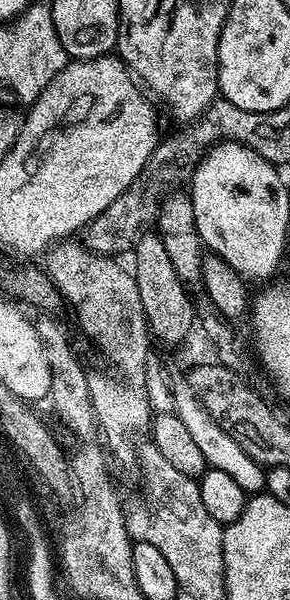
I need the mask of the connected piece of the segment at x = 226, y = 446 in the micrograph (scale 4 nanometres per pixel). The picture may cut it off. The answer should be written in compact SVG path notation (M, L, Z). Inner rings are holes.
M172 368L168 379L170 381L170 389L172 391L173 412L185 424L185 428L189 429L189 434L193 437L194 443L201 449L205 464L212 469L224 471L226 475L233 476L233 480L237 480L238 487L250 494L255 495L265 490L265 470L263 466L257 464L256 461L250 459L246 451L235 443L234 439L223 431L217 421L206 407L203 407L202 401L198 399L194 392L194 387L190 386L187 370L185 368Z

